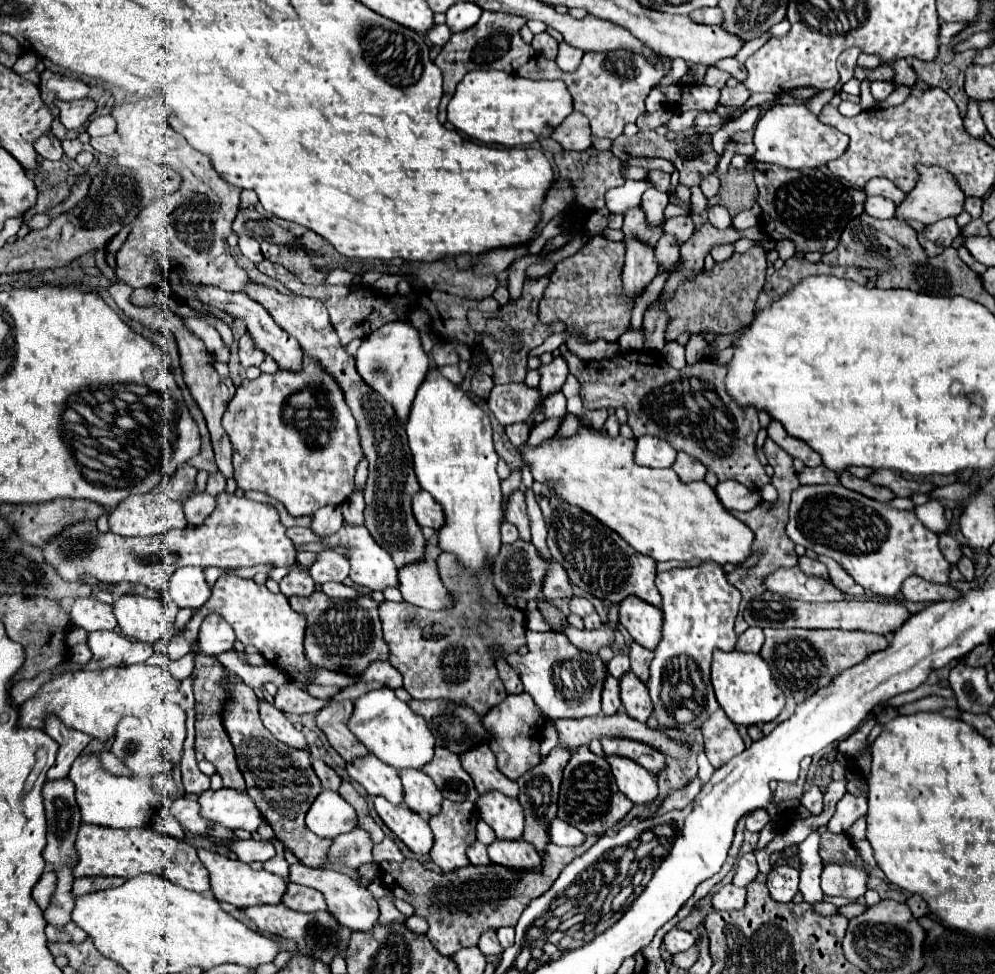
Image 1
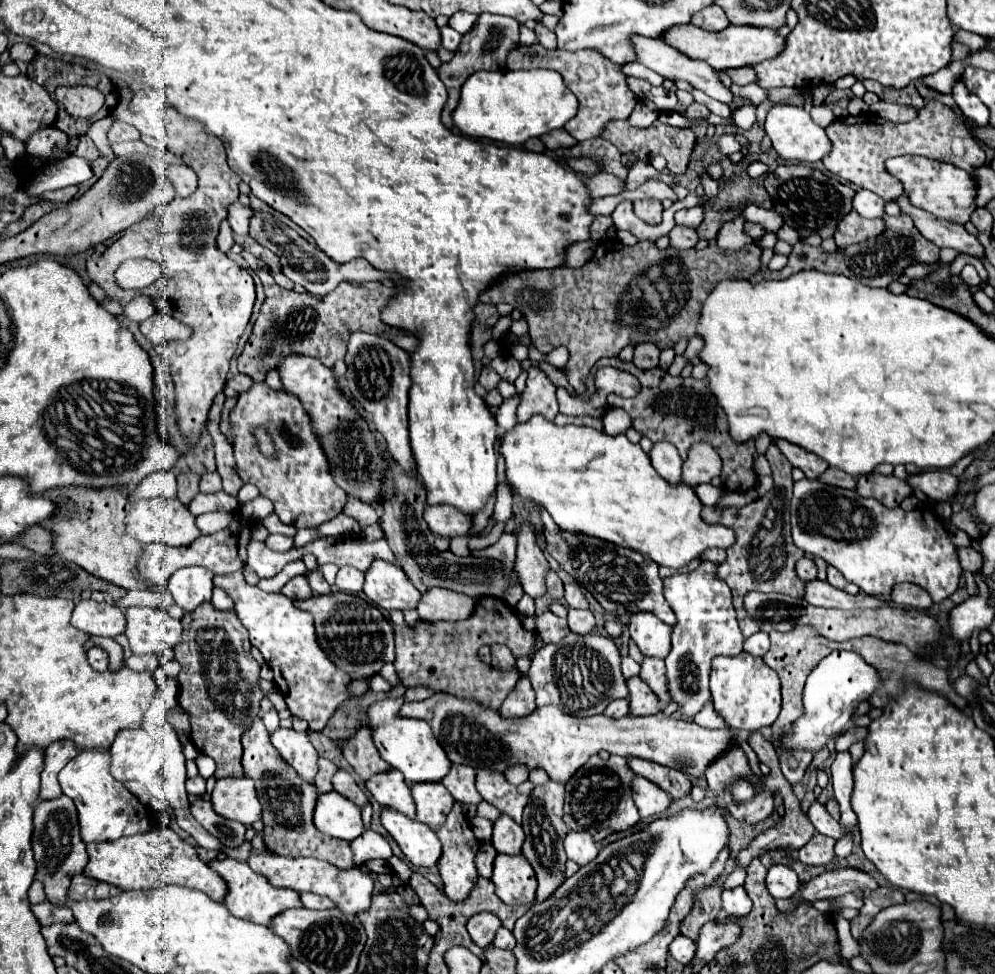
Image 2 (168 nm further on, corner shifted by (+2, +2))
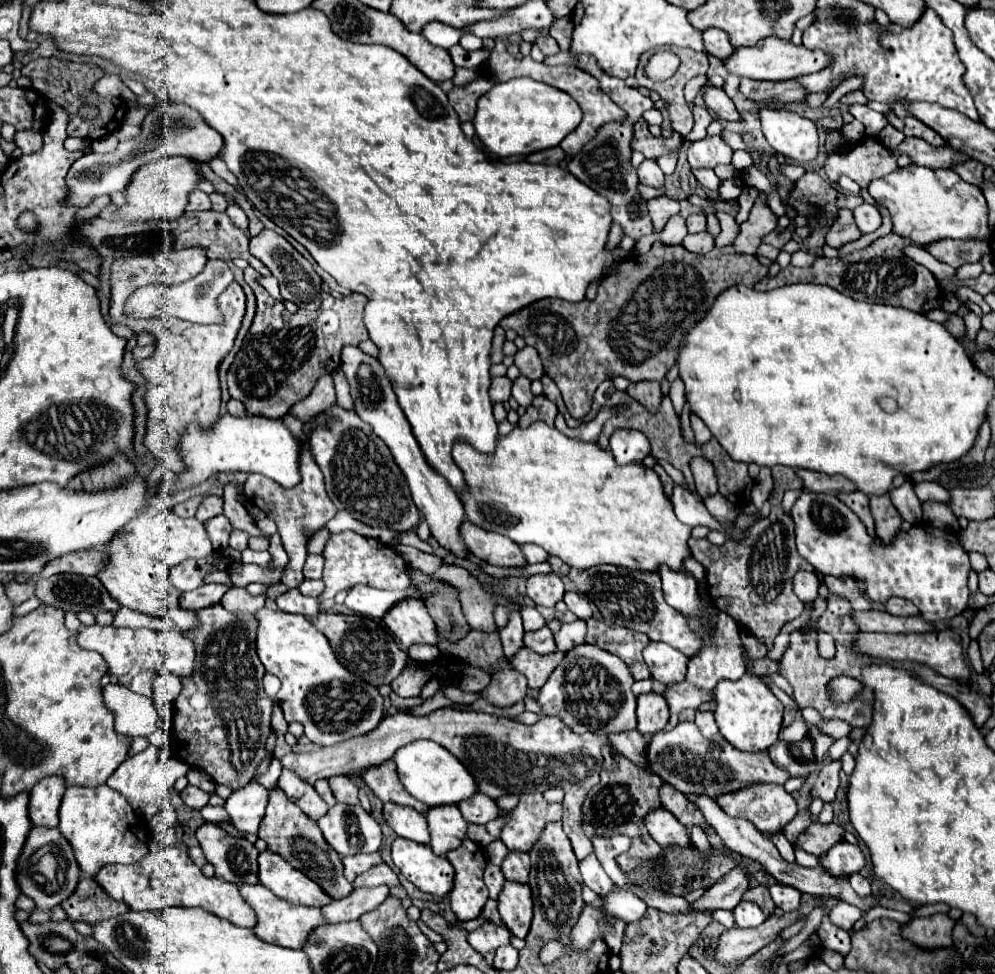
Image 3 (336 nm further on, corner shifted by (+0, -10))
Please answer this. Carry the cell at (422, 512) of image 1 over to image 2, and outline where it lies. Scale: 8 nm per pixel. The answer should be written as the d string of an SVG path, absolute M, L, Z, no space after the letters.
M428 505L424 511L424 519L436 535L442 537L458 537L458 535L472 535L474 531L474 519L468 519L462 511L456 511L456 507L448 505Z

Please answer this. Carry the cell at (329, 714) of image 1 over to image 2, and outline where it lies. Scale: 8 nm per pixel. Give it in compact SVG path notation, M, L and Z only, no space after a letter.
M360 727L354 733L354 737L350 737L350 741L344 745L342 753L362 781L368 781L372 775L392 769L376 751L376 745L372 743L372 733L368 727Z

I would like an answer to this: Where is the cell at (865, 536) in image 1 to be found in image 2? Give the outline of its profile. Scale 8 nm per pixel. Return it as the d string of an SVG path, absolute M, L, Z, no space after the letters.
M802 479L794 483L794 497L790 503L792 511L792 537L794 545L810 555L822 557L828 565L842 571L842 575L860 587L868 595L888 595L896 583L914 583L926 589L934 603L944 601L958 589L962 567L958 563L956 545L950 541L948 527L928 509L904 511L900 507L888 509L876 499L864 499L856 491L836 489L832 485Z

